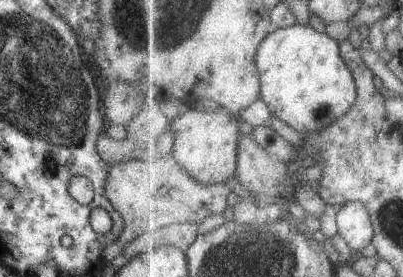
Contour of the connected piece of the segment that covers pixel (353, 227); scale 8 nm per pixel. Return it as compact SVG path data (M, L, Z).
M358 201L342 207L338 211L338 231L352 250L364 251L377 232L368 206Z

